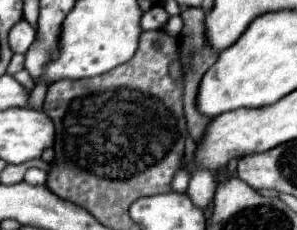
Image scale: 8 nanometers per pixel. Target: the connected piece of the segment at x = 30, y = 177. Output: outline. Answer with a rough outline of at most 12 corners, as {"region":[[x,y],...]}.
{"region":[[38,168],[29,169],[24,181],[43,185],[47,173]]}

